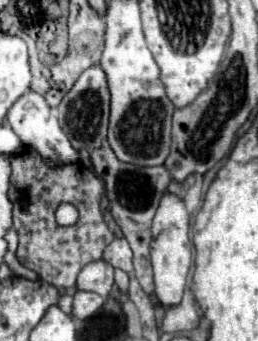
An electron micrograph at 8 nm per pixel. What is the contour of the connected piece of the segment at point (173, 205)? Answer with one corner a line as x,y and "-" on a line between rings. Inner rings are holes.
164,194
160,200
160,208
154,216
152,224
152,268
154,268
154,294
164,308
178,306
184,294
186,276
190,270
192,250
190,250
190,214
184,208
184,202
172,194

